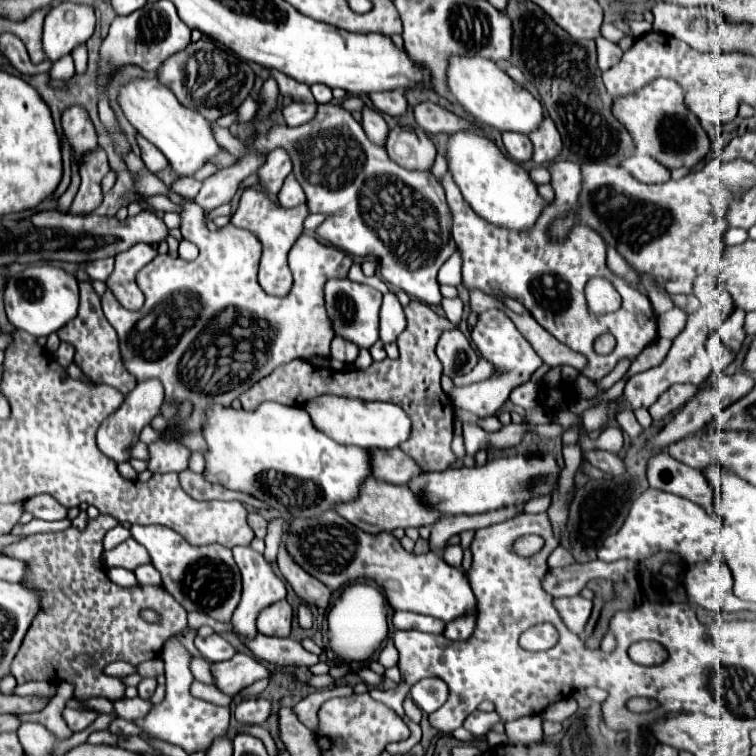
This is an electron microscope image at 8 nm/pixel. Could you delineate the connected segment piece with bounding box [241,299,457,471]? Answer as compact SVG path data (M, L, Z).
M411 299L411 303L405 307L407 315L407 327L399 335L399 359L383 359L373 361L371 367L357 371L333 371L333 369L315 369L315 365L295 359L291 363L285 363L283 367L277 367L271 375L267 375L263 381L255 383L249 391L241 395L243 409L253 411L263 401L277 401L283 405L303 405L305 401L323 395L343 395L343 397L359 397L359 399L373 399L373 401L387 401L399 405L407 415L411 415L411 421L417 425L417 439L407 439L403 443L401 451L405 451L423 471L445 471L455 463L455 455L451 451L453 441L453 401L445 391L441 389L439 377L441 377L441 363L435 355L435 345L439 341L439 335L443 329L455 327L449 323L449 319L439 317L429 309L429 305Z

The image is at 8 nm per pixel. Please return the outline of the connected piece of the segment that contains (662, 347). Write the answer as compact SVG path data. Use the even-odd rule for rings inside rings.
M657 339L655 343L651 343L651 347L645 347L639 357L635 359L635 363L631 365L627 377L635 375L635 373L641 373L641 371L647 371L651 367L657 367L663 363L665 355L669 353L669 347L671 347L671 341L669 339Z

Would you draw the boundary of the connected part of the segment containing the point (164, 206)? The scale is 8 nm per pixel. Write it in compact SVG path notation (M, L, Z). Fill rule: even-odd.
M157 195L157 197L151 197L147 199L147 203L157 209L157 211L175 211L175 205L165 197L165 195Z

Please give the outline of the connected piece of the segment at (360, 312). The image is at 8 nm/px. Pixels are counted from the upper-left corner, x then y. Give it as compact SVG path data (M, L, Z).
M331 279L325 285L325 303L327 313L331 317L333 329L337 335L353 341L359 347L371 347L379 339L379 307L381 307L381 293L369 285L353 283L349 279Z

